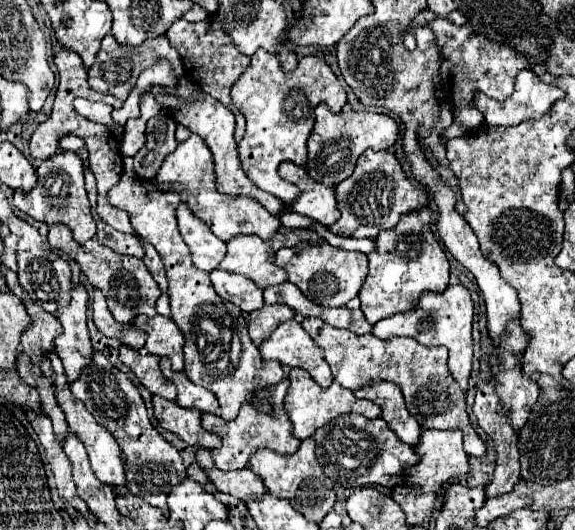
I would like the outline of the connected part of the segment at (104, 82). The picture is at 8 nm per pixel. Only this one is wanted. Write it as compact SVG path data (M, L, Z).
M107 35L101 43L101 49L99 49L99 55L95 57L95 63L93 67L89 69L89 87L93 91L99 91L99 93L109 93L109 95L115 95L117 99L125 101L131 87L135 87L135 79L141 71L145 71L147 67L155 65L157 59L169 59L173 69L175 69L175 75L183 75L183 61L179 57L179 53L175 51L175 47L169 43L169 39L165 35L161 37L155 37L155 39L147 39L143 45L139 47L129 47L129 45L119 45L115 41L113 35Z

